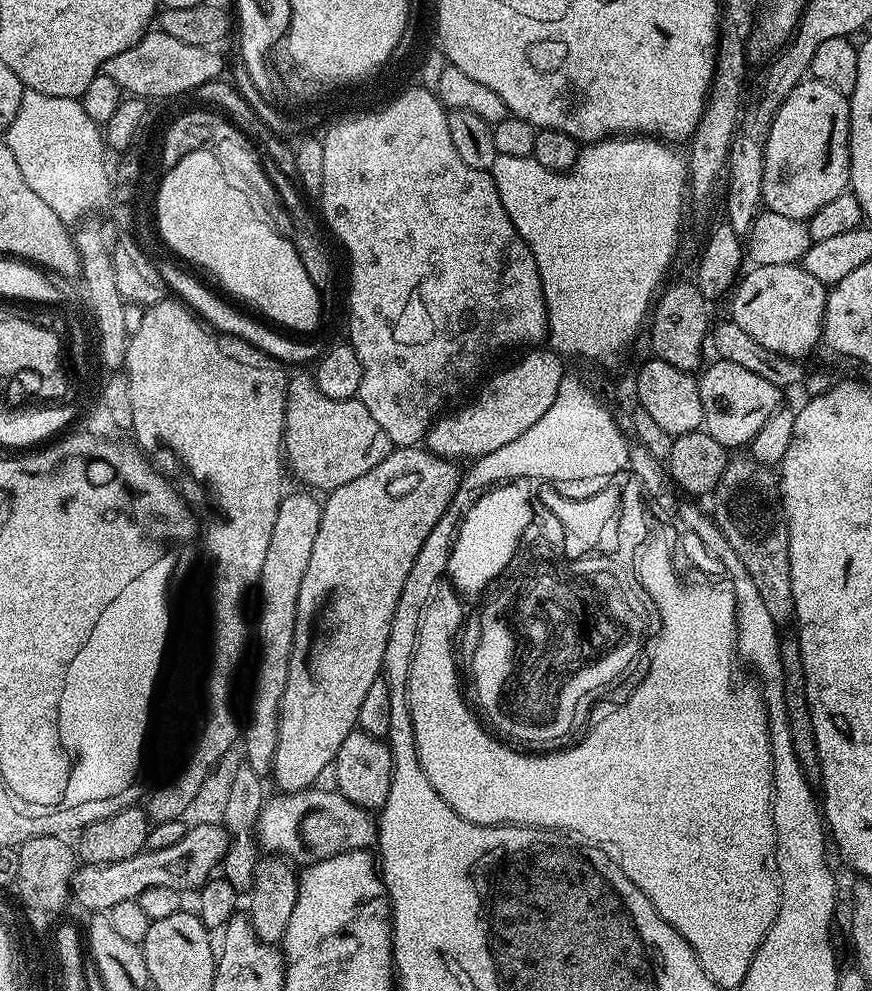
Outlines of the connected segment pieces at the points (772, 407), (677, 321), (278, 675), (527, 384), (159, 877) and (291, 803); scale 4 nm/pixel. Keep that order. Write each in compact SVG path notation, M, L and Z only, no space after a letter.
M719 358L713 361L698 376L704 415L703 431L708 432L710 438L714 438L714 442L718 442L723 448L743 449L750 445L766 420L781 407L781 389L776 388L774 382L762 378L762 374L754 374L754 370L745 370L738 366L738 362L726 362Z
M680 280L677 284L670 284L659 293L650 312L652 348L656 351L653 353L655 359L670 362L670 366L678 366L678 370L695 373L701 367L700 355L703 354L704 344L706 348L706 341L710 336L710 323L708 324L710 301L702 295L695 283L688 281L687 284L686 281Z
M300 491L304 492L294 492L281 499L266 554L260 560L260 617L256 620L256 626L254 622L255 635L256 632L260 635L260 669L256 672L256 689L252 692L248 725L245 723L242 728L243 759L259 774L271 769L278 746L280 699L286 690L286 678L290 670L298 590L306 574L306 566L310 566L310 550L314 550L314 538L318 535L321 501L316 501L311 491Z
M536 346L525 351L521 360L514 361L509 368L490 377L484 389L465 408L437 419L428 430L427 451L446 460L464 462L464 459L467 461L490 454L506 446L506 442L514 442L514 438L526 434L526 430L530 430L530 426L534 426L534 422L550 410L560 383L566 379L565 361L555 351L545 348Z
M200 822L196 826L189 827L184 836L174 842L174 846L166 846L162 850L148 848L134 858L126 858L126 862L84 864L79 871L80 880L84 880L84 868L86 880L92 880L92 900L88 900L87 911L92 914L107 913L109 908L118 906L118 902L139 898L142 890L150 890L150 886L199 889L221 867L221 860L228 853L230 836L219 823Z
M321 786L302 792L286 792L265 799L257 815L254 840L268 854L293 858L302 854L313 861L331 860L340 852L368 850L378 840L378 820L369 809L350 802L339 790L327 792Z

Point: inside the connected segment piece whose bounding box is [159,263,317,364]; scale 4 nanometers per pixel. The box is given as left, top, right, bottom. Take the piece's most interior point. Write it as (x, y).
(212, 309)

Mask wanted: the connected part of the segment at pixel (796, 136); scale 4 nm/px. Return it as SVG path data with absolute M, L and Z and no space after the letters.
M811 78L800 81L790 94L778 106L764 143L764 161L762 162L762 194L763 207L783 217L807 222L815 212L822 210L826 202L838 198L849 187L852 174L852 159L848 149L850 126L849 97L843 96L834 86L826 86L826 82L818 82Z

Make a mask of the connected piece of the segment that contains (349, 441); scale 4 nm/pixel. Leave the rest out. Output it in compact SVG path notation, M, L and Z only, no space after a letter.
M300 372L297 376L294 374L288 376L288 384L284 387L284 439L282 441L282 452L286 457L286 464L292 467L292 472L301 480L301 485L307 486L309 489L324 488L323 490L331 490L338 486L346 486L346 482L354 482L354 478L362 478L362 474L366 474L366 470L374 470L374 466L378 466L378 462L382 462L387 458L388 453L393 451L394 445L390 442L390 438L386 438L386 430L382 430L382 426L378 426L378 422L374 422L374 418L370 415L370 410L366 410L366 406L358 398L350 400L339 400L338 398L326 398L326 394L322 394L322 390L316 388L315 375Z

